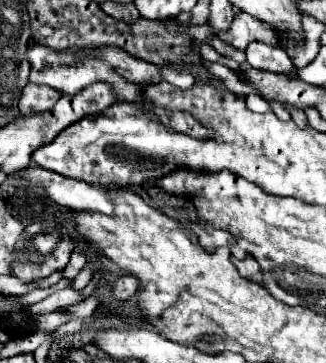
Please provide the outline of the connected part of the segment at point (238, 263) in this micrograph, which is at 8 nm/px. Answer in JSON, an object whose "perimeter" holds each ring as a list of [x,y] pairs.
{"perimeter":[[[246,258],[246,260],[234,260],[234,266],[238,268],[240,276],[246,276],[246,278],[254,278],[258,272],[260,272],[260,266],[254,258]]]}

